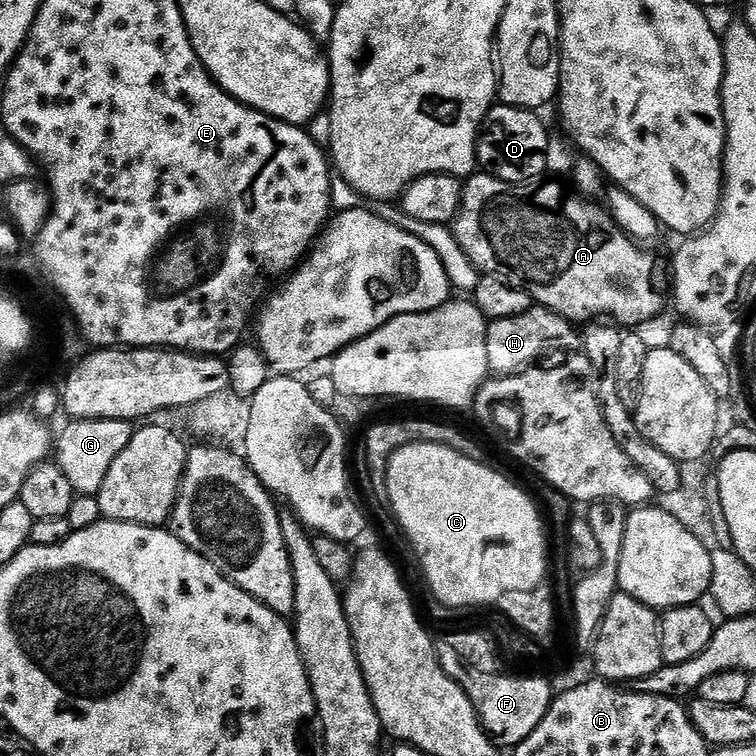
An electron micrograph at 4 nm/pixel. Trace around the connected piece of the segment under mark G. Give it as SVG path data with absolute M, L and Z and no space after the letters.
M78 420L65 426L58 432L54 444L54 460L59 464L62 474L74 486L77 496L97 496L102 490L102 482L106 482L106 474L110 474L110 466L114 466L114 458L126 450L134 428L127 420Z

